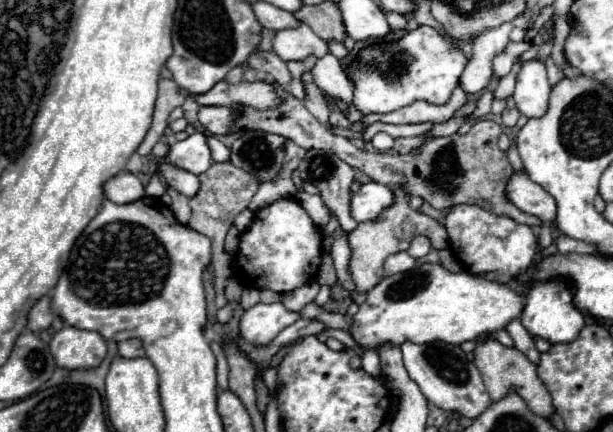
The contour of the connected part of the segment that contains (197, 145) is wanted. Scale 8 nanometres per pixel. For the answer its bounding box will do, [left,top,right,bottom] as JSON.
[168,132,212,174]

